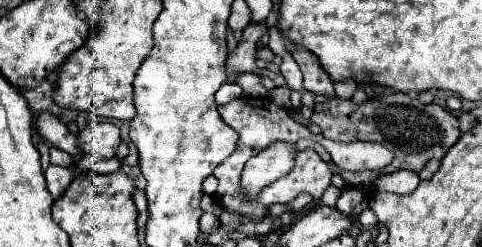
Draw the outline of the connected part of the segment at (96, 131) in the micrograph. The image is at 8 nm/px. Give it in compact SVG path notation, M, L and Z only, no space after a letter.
M91 120L80 132L80 143L86 153L110 159L120 145L120 131L116 125L106 121Z

